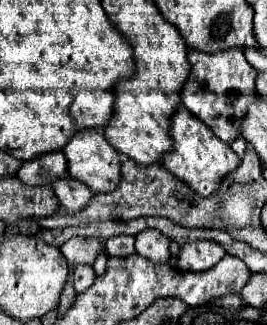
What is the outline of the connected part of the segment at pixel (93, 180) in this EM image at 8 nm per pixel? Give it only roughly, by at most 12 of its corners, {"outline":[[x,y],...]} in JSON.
{"outline":[[94,128],[62,152],[72,178],[98,194],[116,190],[120,154]]}

